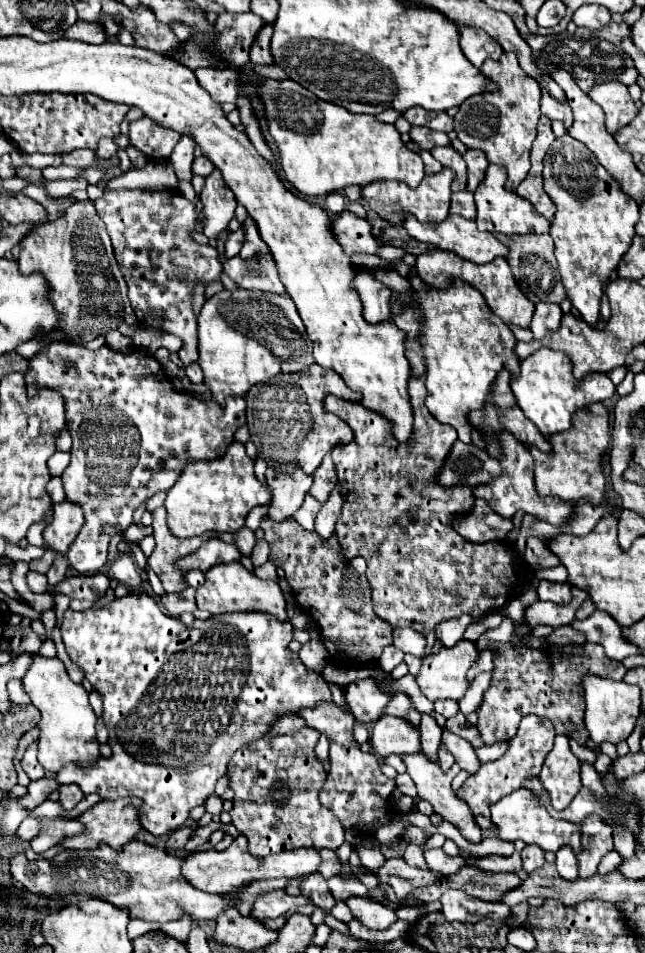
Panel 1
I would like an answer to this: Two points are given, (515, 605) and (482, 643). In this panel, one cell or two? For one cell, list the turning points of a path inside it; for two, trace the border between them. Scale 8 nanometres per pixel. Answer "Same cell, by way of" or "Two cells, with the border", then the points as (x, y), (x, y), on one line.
Two cells, with the border (506, 617), (510, 618), (513, 621), (514, 635), (519, 637)

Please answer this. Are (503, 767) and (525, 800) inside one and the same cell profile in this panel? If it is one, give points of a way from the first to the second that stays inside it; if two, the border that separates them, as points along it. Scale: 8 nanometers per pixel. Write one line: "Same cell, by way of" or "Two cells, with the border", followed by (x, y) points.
Two cells, with the border (498, 837), (498, 830), (495, 829), (493, 820), (490, 818), (490, 806), (494, 802), (499, 801), (499, 799), (505, 798), (513, 791), (523, 787)

